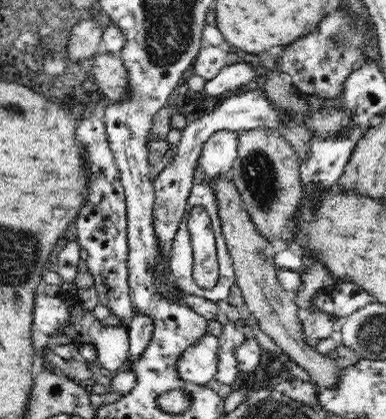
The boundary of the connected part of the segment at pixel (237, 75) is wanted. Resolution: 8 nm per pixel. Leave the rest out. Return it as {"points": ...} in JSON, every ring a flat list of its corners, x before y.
{"points":[[239,61,237,63,226,65,221,69,219,75,214,79,206,81,203,91,197,95,195,103,199,103,205,97,218,97,219,95,229,95,232,91,240,91,249,88,254,84,257,78,256,69,249,63]]}

